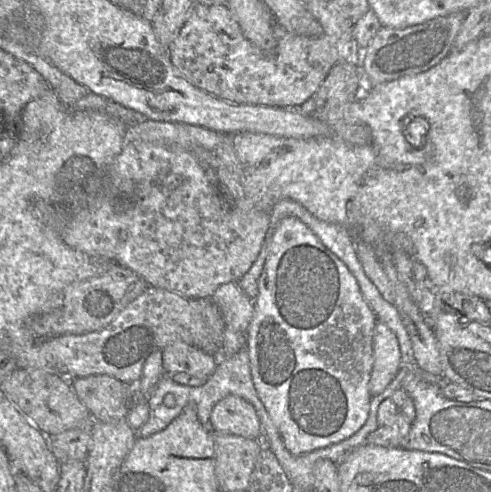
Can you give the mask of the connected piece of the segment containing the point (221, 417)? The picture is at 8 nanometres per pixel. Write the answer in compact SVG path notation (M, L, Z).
M228 395L213 407L211 428L216 432L259 439L262 443L262 424L254 406L237 395Z

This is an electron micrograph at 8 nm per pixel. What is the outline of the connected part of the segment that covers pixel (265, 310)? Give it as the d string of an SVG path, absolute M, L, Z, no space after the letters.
M287 217L280 221L272 236L258 280L258 288L259 293L254 301L254 315L246 333L250 369L257 394L279 431L285 447L290 453L300 455L346 440L365 424L369 415L371 400L369 382L374 363L373 338L377 321L360 291L356 278L345 263L331 252L306 224L296 217Z

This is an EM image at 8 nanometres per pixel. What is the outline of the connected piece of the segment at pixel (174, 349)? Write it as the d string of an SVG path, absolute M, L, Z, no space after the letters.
M182 341L167 345L162 350L162 357L166 373L186 372L208 378L215 371L220 358Z

